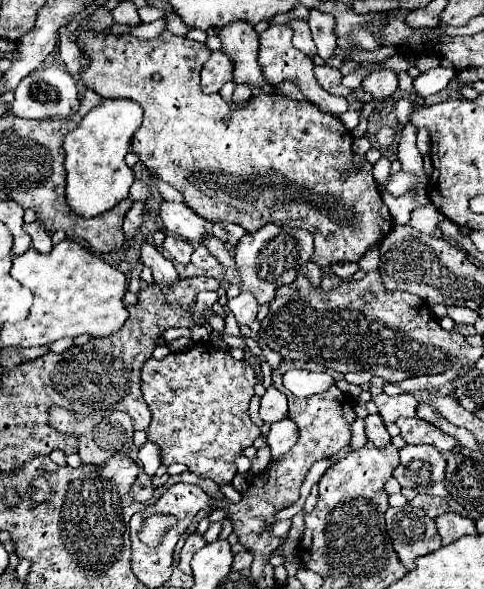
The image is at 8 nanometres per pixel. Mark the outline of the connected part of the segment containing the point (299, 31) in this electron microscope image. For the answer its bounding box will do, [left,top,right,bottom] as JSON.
[289,20,317,56]

